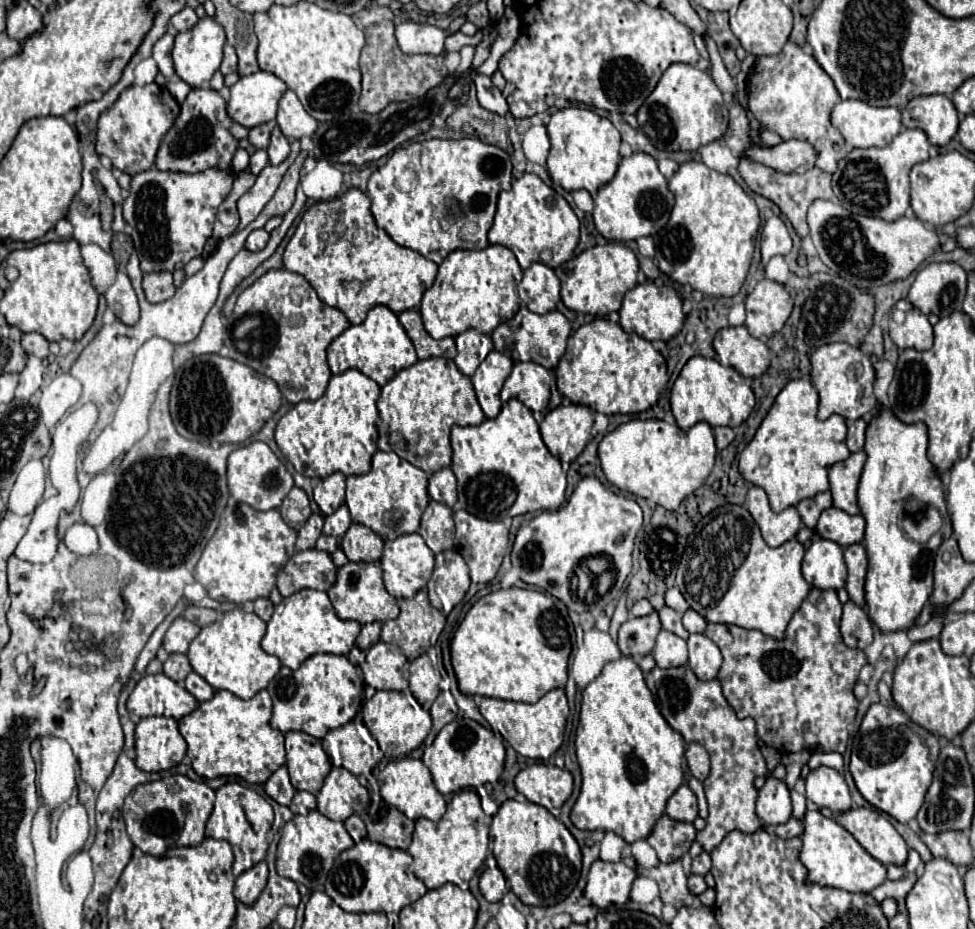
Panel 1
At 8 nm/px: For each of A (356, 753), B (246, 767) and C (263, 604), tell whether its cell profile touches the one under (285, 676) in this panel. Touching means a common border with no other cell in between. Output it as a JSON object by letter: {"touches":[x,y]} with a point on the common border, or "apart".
{"A":{"touches":[342,725]},"B":{"touches":[271,713]},"C":"apart"}

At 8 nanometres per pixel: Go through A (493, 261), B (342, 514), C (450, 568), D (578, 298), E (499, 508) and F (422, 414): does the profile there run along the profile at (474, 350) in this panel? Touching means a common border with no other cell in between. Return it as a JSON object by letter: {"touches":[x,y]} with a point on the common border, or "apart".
{"A":{"touches":[473,329]},"B":"apart","C":"apart","D":"apart","E":"apart","F":{"touches":[459,370]}}

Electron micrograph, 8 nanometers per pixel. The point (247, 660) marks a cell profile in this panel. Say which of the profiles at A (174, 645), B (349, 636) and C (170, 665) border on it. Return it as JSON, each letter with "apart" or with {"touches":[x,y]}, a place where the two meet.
{"A":{"touches":[192,641]},"B":{"touches":[265,650]},"C":{"touches":[189,662]}}

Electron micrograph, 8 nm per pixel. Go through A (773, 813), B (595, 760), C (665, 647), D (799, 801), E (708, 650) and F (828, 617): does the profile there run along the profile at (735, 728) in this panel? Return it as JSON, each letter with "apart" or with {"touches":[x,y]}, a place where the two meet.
{"A":{"touches":[755,810]},"B":{"touches":[661,712]},"C":{"touches":[671,667]},"D":"apart","E":{"touches":[697,676]},"F":{"touches":[734,711]}}

